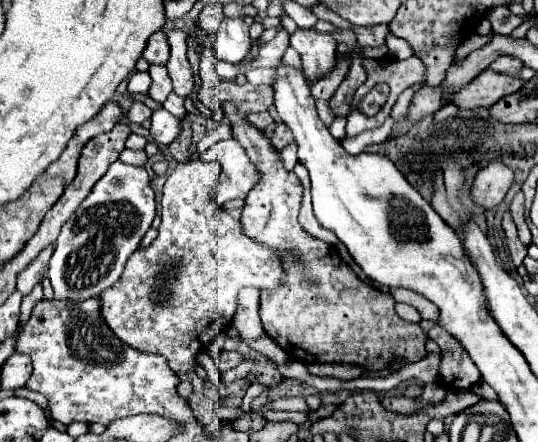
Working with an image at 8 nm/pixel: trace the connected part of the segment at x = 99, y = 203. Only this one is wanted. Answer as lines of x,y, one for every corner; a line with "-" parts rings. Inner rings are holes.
122,161
112,163
100,183
92,189
92,195
88,195
88,199
78,207
76,217
64,223
60,239
56,241
48,263
54,301
82,303
84,299
98,297
104,289
114,285
130,255
140,249
140,241
152,227
154,217
156,199
146,169
132,167

